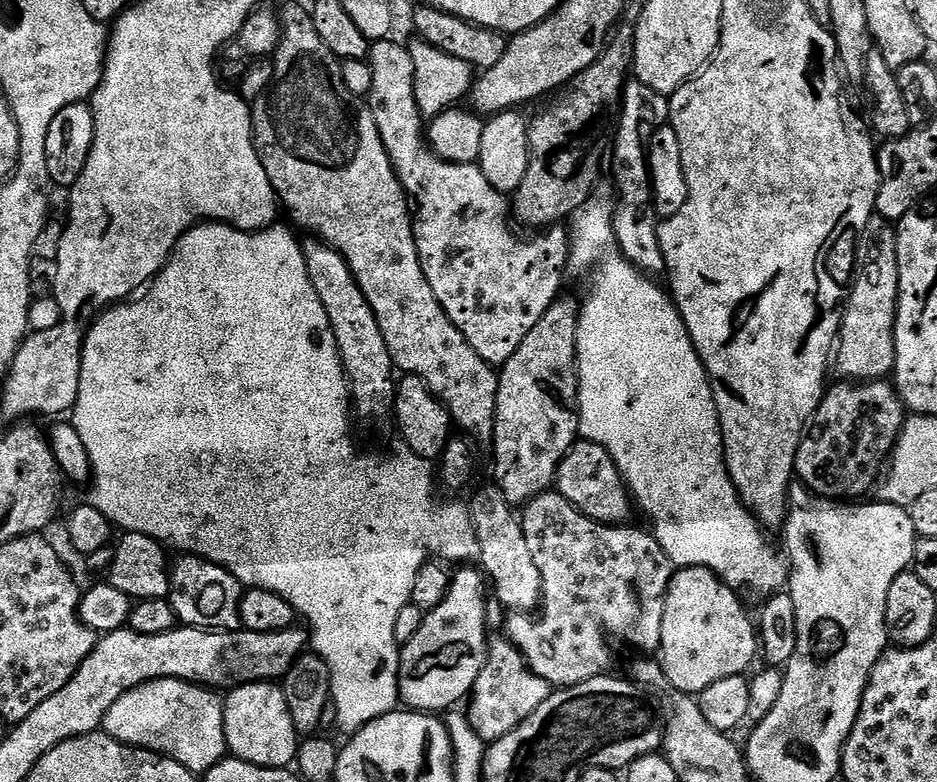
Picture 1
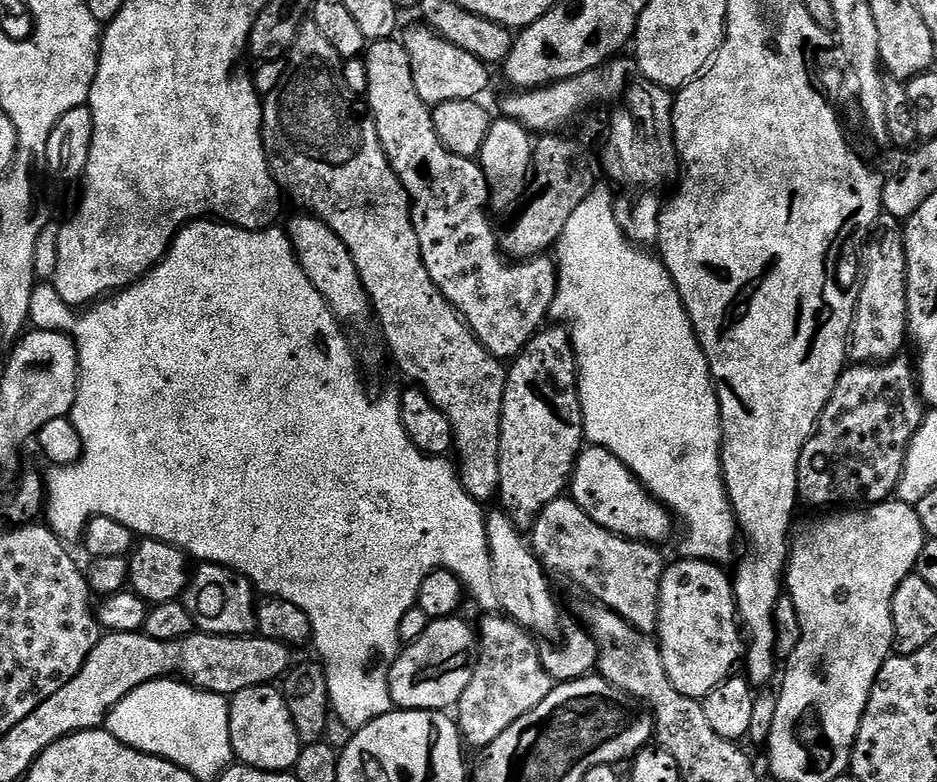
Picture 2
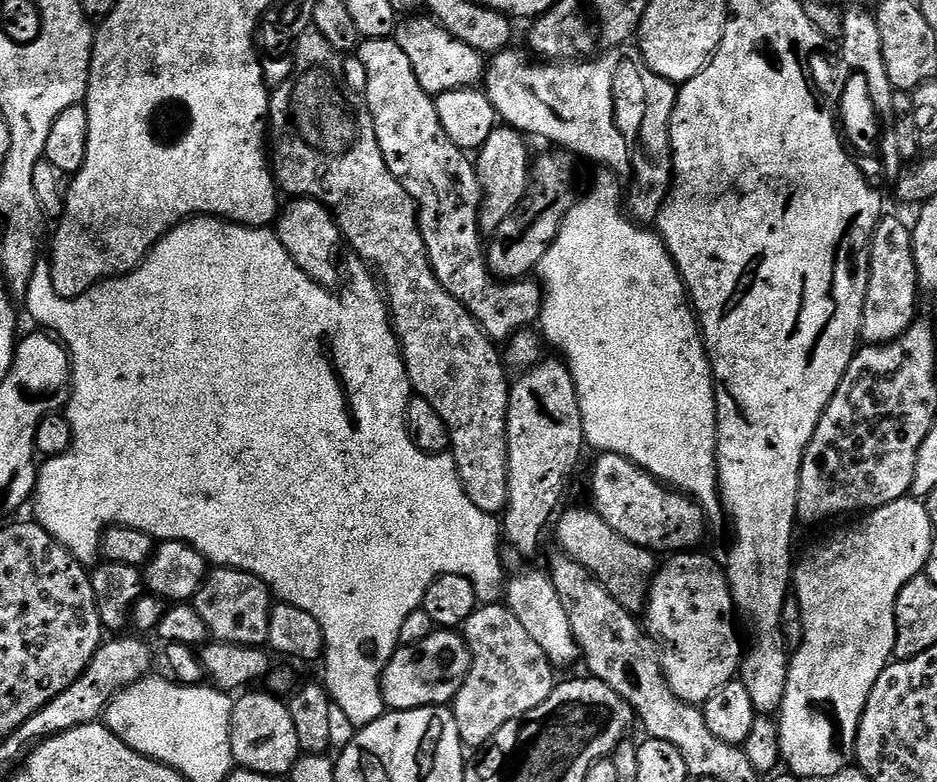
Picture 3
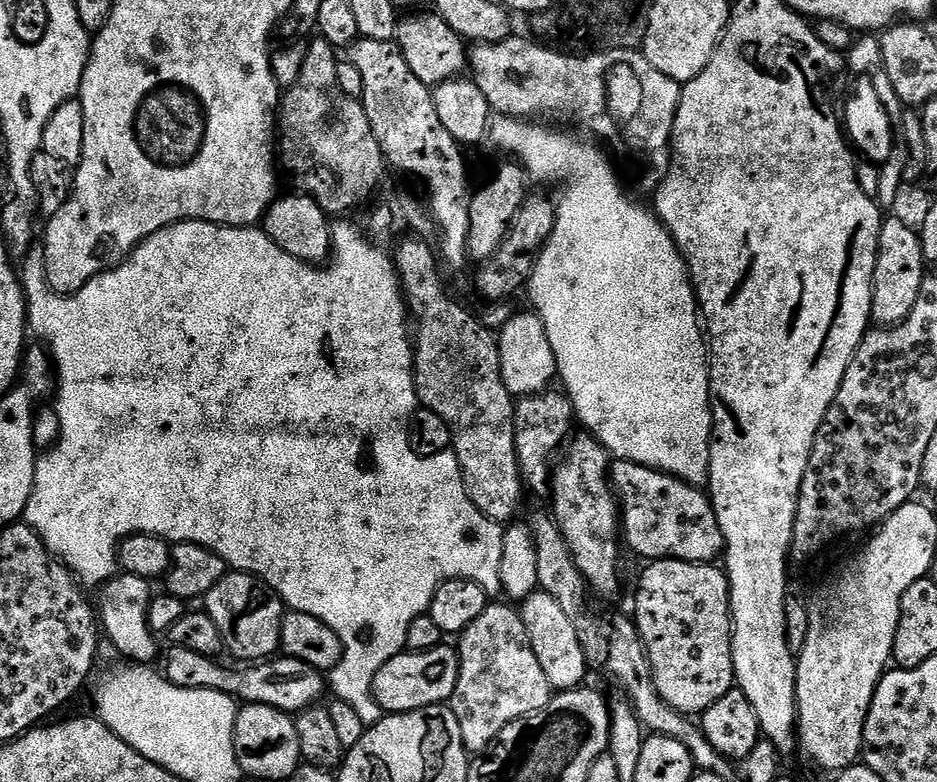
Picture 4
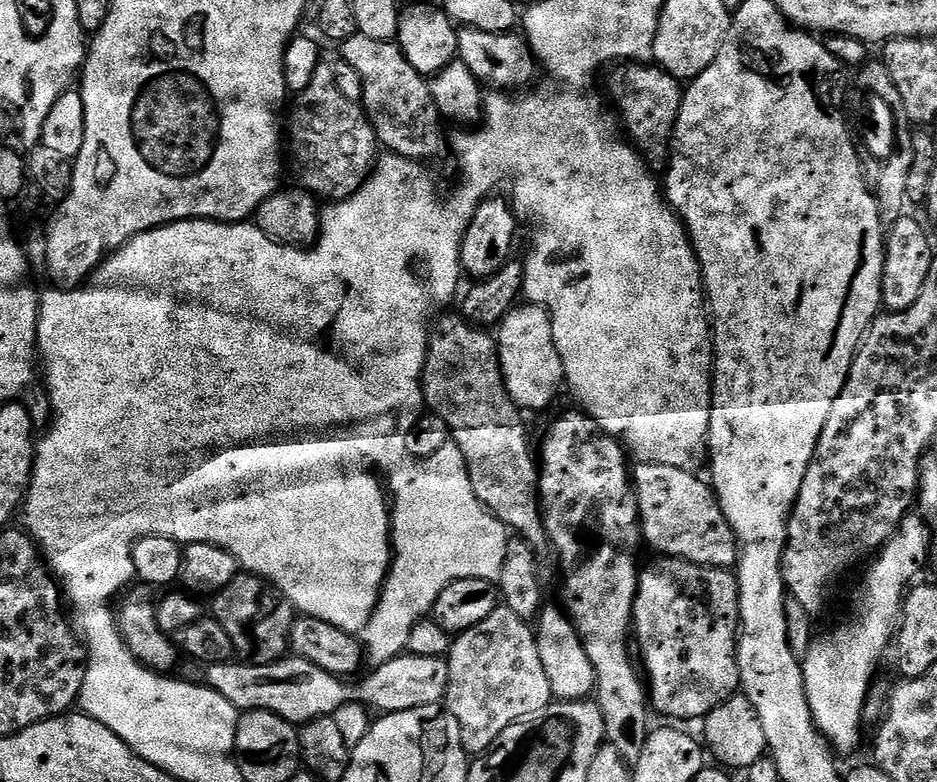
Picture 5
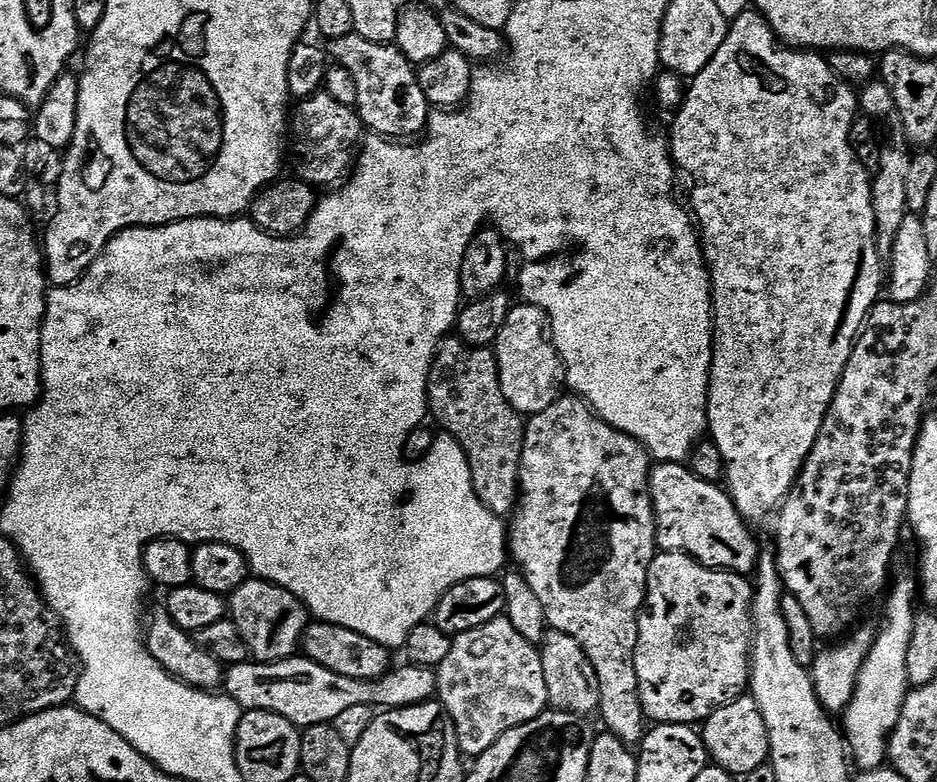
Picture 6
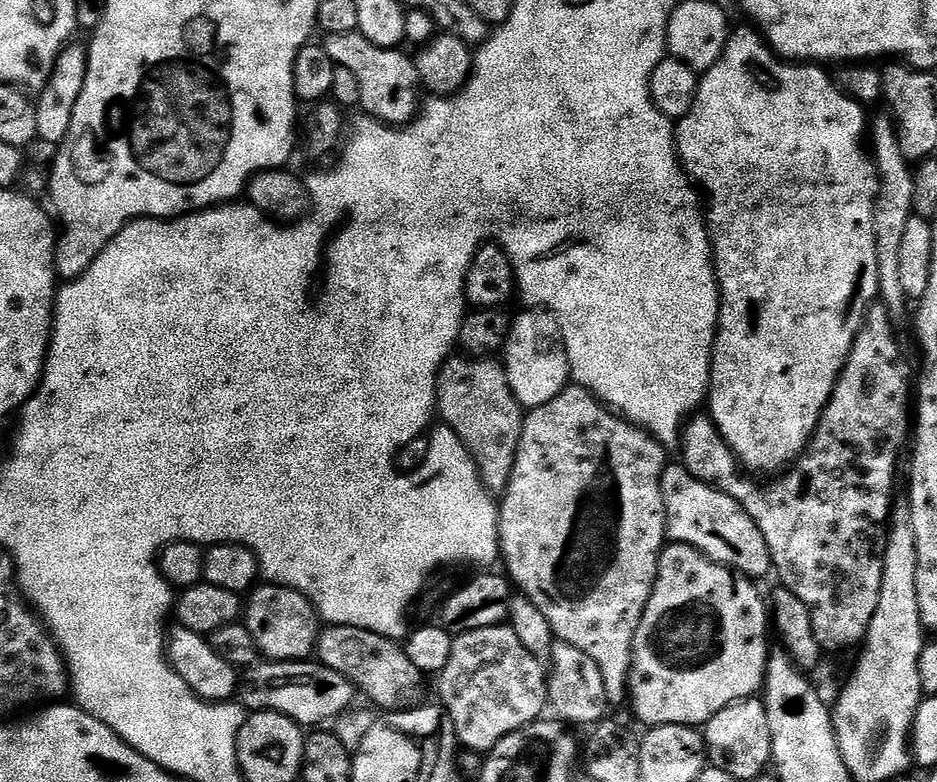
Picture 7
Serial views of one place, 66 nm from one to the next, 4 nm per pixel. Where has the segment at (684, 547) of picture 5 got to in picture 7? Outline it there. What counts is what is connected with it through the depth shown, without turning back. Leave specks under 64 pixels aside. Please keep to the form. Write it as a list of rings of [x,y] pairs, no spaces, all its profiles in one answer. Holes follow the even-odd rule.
[[[669,463],[660,479],[662,498],[666,502],[668,540],[677,544],[689,544],[703,556],[709,556],[715,564],[724,564],[741,576],[757,578],[773,571],[770,546],[762,538],[762,530],[750,518],[750,514],[734,498],[706,482],[694,478],[683,463]]]

